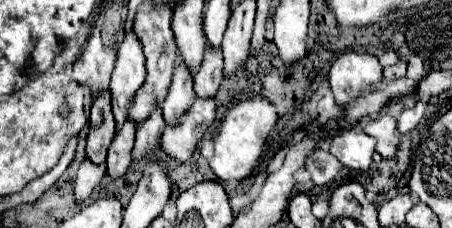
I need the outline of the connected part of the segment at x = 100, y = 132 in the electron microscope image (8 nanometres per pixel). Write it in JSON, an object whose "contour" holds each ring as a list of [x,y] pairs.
{"contour":[[[104,92],[104,96],[100,96],[100,100],[94,102],[94,106],[98,106],[98,110],[102,110],[102,124],[90,126],[86,156],[88,156],[88,160],[92,160],[92,164],[104,164],[108,146],[110,146],[114,132],[116,132],[112,106],[110,106],[110,92]]]}

